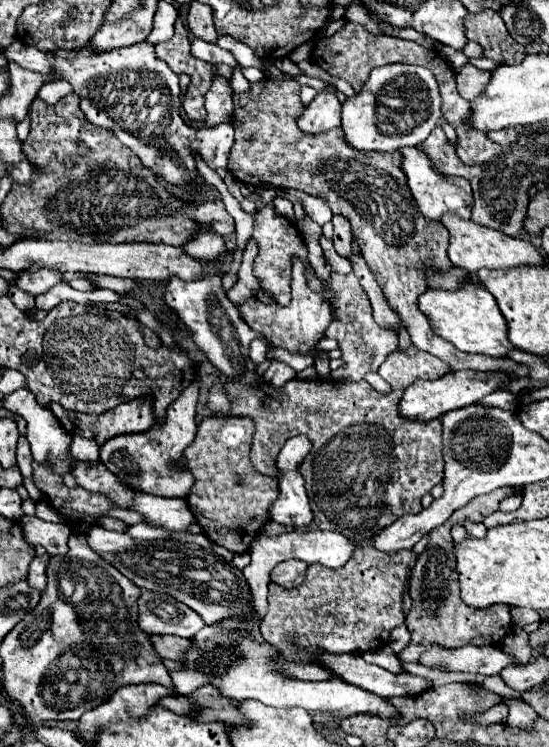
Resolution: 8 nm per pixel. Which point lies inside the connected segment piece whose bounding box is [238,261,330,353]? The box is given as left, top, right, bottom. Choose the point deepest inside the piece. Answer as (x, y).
(298, 327)

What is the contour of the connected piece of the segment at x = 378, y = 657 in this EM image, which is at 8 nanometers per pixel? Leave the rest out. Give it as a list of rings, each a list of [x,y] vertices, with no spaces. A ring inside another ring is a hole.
[[[386,645],[386,647],[378,649],[378,651],[364,653],[364,655],[362,655],[362,659],[364,659],[366,663],[380,665],[382,669],[388,669],[388,671],[392,671],[392,673],[404,673],[404,671],[402,671],[402,667],[400,667],[400,663],[398,663],[398,657],[396,657],[396,653],[392,651],[392,647],[390,647],[390,645]]]

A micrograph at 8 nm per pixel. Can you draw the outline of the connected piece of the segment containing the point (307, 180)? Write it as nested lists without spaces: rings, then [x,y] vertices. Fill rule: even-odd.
[[[264,77],[260,83],[254,83],[248,93],[232,95],[236,105],[232,119],[236,141],[230,151],[232,165],[228,165],[228,171],[244,185],[262,187],[272,183],[280,189],[298,189],[320,197],[328,201],[332,213],[344,215],[352,225],[368,269],[380,283],[390,307],[398,313],[402,325],[408,329],[410,339],[418,349],[446,361],[454,371],[502,369],[528,377],[530,369],[526,365],[518,365],[506,357],[498,359],[458,353],[454,345],[434,335],[428,319],[416,307],[416,297],[428,289],[428,281],[424,277],[426,269],[434,269],[438,273],[452,269],[448,259],[448,229],[444,229],[442,223],[428,221],[422,217],[422,213],[418,213],[418,205],[402,171],[404,159],[400,151],[360,151],[346,141],[340,127],[318,135],[304,133],[298,127],[298,119],[304,113],[304,105],[298,95],[300,85],[296,81],[274,83],[268,77]]]

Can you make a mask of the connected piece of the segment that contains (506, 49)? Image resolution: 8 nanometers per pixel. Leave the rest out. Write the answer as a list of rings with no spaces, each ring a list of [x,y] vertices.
[[[492,9],[486,13],[470,13],[466,21],[466,33],[470,41],[478,43],[484,49],[484,57],[496,61],[498,65],[514,65],[526,57],[524,45],[516,43],[510,37],[502,17]]]

